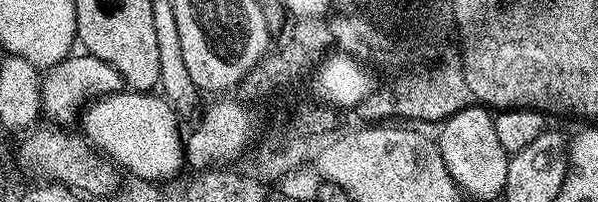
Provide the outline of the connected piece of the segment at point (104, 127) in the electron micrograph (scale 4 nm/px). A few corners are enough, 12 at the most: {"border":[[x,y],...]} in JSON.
{"border":[[153,91],[86,105],[89,144],[136,179],[185,161],[177,110]]}

